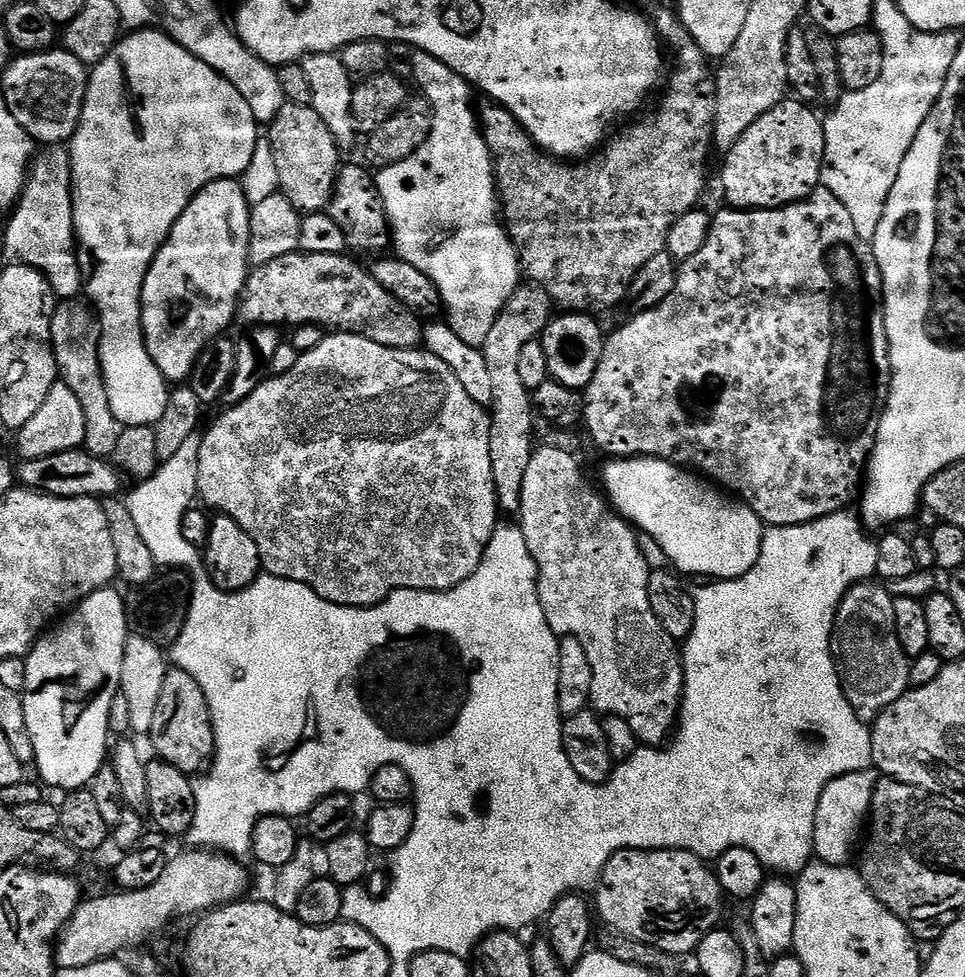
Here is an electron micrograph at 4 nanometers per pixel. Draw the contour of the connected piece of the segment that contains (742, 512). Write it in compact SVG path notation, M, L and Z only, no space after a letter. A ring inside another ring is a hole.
M633 456L612 458L607 463L604 468L603 491L611 507L643 535L654 538L654 542L662 546L666 558L677 573L689 572L692 576L736 580L740 576L745 576L754 566L754 562L758 562L766 525L743 500L729 498L723 491L705 483L697 473L665 460L655 460L649 456Z

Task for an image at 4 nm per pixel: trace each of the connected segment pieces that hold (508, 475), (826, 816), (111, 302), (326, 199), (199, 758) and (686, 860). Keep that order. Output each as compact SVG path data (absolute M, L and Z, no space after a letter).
M517 288L498 314L494 330L490 330L490 338L486 338L482 349L494 385L494 402L490 405L490 462L494 465L494 486L500 511L504 514L519 513L526 466L530 466L530 458L538 444L535 436L538 417L532 406L532 393L526 390L518 374L518 354L522 354L522 346L526 346L526 342L537 339L543 333L550 319L548 308L550 301L540 288Z
M875 771L851 772L842 774L842 778L834 778L826 790L822 790L822 798L818 798L818 814L814 818L815 855L826 864L847 865L852 851L862 840L862 833L870 819L872 799L878 779Z
M136 30L116 41L110 54L102 58L88 74L86 86L86 102L82 106L82 118L78 122L78 130L70 141L68 158L72 162L72 217L76 227L76 243L80 258L80 275L86 278L86 296L91 307L98 313L100 322L100 365L104 371L106 382L106 394L110 398L110 410L114 410L114 418L124 428L155 426L166 411L166 404L170 393L169 381L164 379L163 374L154 366L154 358L146 350L144 331L142 330L142 310L140 299L142 298L142 286L158 250L168 241L168 235L174 230L178 218L190 206L190 202L203 188L210 186L215 180L230 180L244 175L250 160L254 156L256 141L258 139L258 125L254 110L250 110L250 102L226 82L206 62L194 58L178 42L174 42L164 32L159 30Z
M285 102L282 110L278 110L278 118L267 125L266 139L278 166L279 191L302 214L325 211L332 201L336 174L342 164L342 149L334 134L330 134L326 122L318 118L311 105Z
M169 667L166 682L162 686L162 698L158 698L158 710L154 710L150 739L155 755L178 770L196 774L209 767L216 750L212 715L206 694L202 694L202 686L198 686L198 682L194 682L186 670Z
M627 848L615 852L594 889L594 912L599 923L601 920L615 935L646 942L677 958L695 953L705 934L721 927L726 903L715 871L704 864L707 863L701 857L681 848Z

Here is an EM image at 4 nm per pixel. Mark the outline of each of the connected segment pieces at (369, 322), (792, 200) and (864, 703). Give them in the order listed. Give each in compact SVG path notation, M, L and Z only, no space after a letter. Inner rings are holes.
M294 251L290 254L282 255L280 258L276 258L272 262L261 264L255 267L248 275L248 280L244 284L244 292L241 296L239 305L237 307L237 319L240 322L248 324L251 327L279 327L284 328L285 325L290 325L290 328L297 328L304 324L314 324L321 328L333 332L342 333L354 333L359 336L370 338L371 341L377 342L382 346L390 346L391 349L410 349L417 348L423 341L423 325L419 320L419 317L409 310L408 307L402 306L400 302L388 291L383 290L382 286L379 286L377 280L373 278L369 269L362 268L358 263L348 258L346 254L340 253L338 255L332 254L310 254L309 252Z
M785 98L781 104L774 106L774 110L770 110L766 114L762 114L762 118L758 118L758 122L754 122L754 126L750 126L750 130L746 130L746 134L742 134L742 138L738 138L738 142L723 157L724 169L720 172L720 184L724 187L724 196L729 200L731 207L736 210L755 210L758 208L785 208L787 204L796 204L799 200L806 200L813 192L821 187L820 171L824 165L824 120L816 117L811 112L809 105L805 101L795 98Z
M876 582L856 584L842 598L832 631L832 657L846 702L864 724L871 725L909 691L910 657L898 642L894 597L887 587Z

